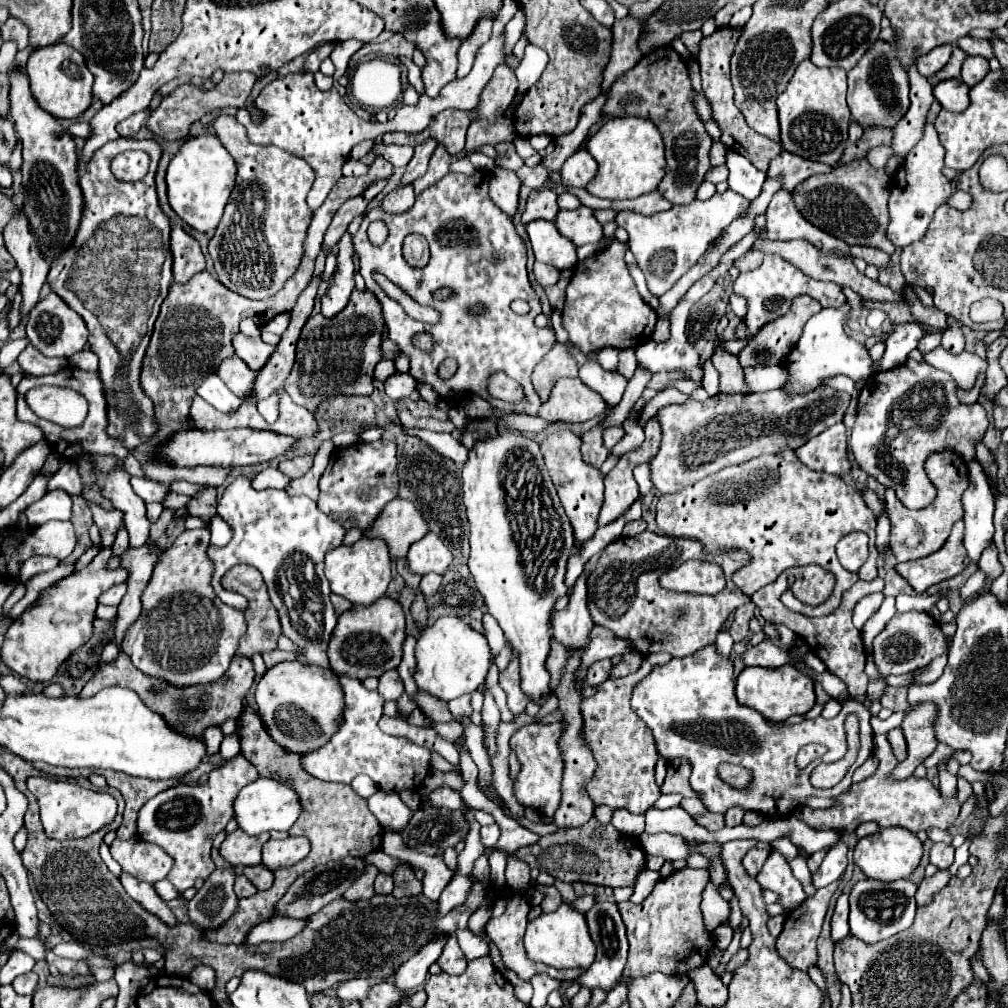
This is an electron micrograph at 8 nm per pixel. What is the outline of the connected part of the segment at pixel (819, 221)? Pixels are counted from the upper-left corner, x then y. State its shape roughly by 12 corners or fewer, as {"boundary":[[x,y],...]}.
{"boundary":[[867,159],[793,189],[801,215],[849,245],[885,237],[889,177]]}

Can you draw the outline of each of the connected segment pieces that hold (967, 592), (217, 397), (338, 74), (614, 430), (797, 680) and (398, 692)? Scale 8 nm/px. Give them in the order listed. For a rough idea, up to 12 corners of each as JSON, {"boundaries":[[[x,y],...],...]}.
{"boundaries":[[[981,569],[967,579],[961,595],[971,599],[977,591],[983,591],[987,581]],[[217,373],[207,375],[197,395],[233,415],[241,401]],[[343,41],[335,45],[331,61],[335,65],[333,79],[341,79],[347,71],[349,59],[365,43]],[[621,427],[605,429],[603,443],[615,447],[623,437]],[[745,667],[737,701],[779,723],[815,705],[795,667]],[[397,669],[379,677],[377,691],[385,701],[403,695]]]}

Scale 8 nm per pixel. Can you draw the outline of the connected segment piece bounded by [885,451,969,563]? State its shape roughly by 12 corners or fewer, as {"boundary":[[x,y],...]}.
{"boundary":[[933,451],[925,471],[937,489],[925,509],[885,491],[889,547],[899,563],[939,551],[963,517],[967,463]]}

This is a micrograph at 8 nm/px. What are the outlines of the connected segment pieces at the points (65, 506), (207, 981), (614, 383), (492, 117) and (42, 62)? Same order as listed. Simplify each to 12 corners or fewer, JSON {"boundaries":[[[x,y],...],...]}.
{"boundaries":[[[63,489],[45,493],[27,507],[29,525],[53,519],[69,521],[71,495]],[[195,967],[189,979],[203,991],[215,987],[211,967]],[[587,353],[579,379],[611,405],[623,397],[625,377],[605,371],[597,353]],[[499,65],[481,91],[465,151],[515,139],[511,107],[519,81]],[[65,43],[35,49],[31,93],[55,119],[91,105],[93,75]]]}

